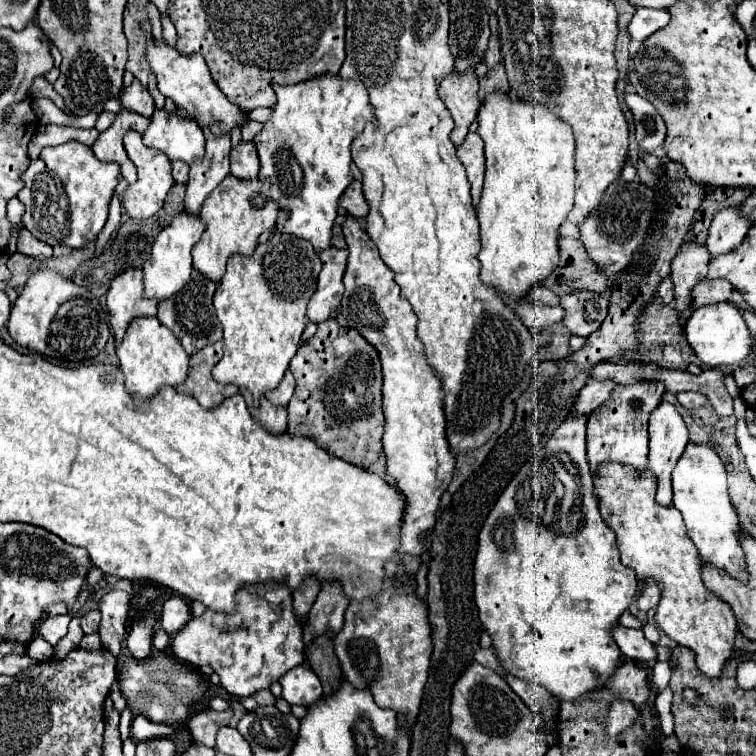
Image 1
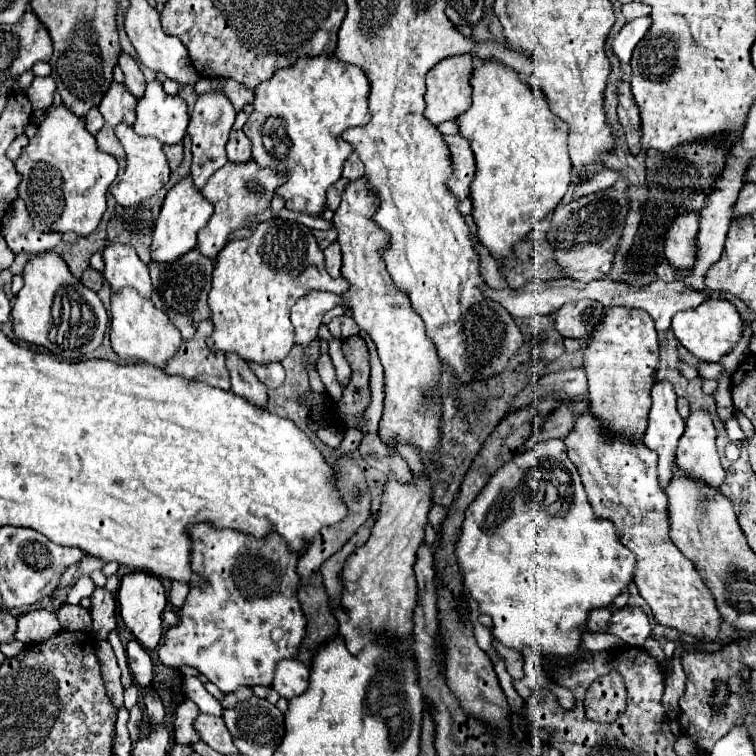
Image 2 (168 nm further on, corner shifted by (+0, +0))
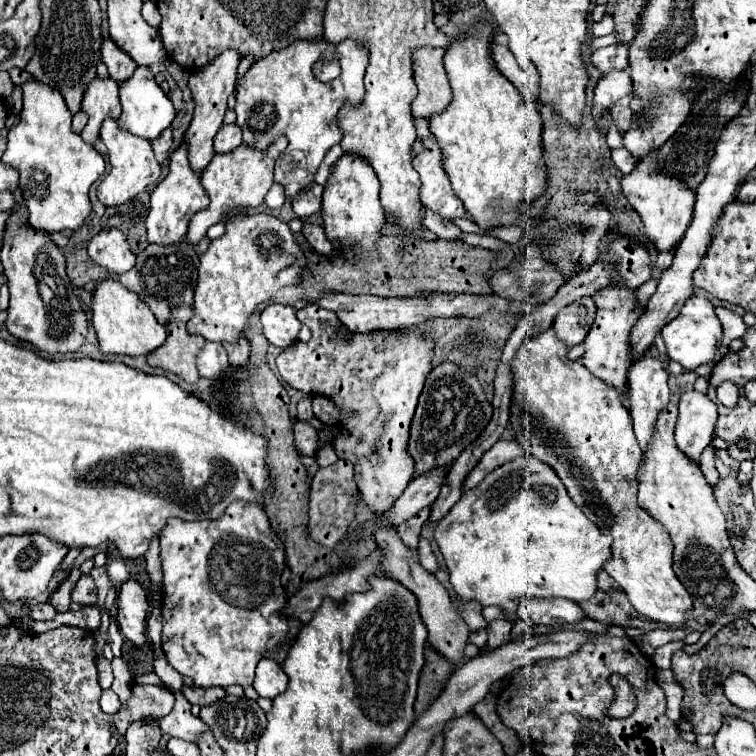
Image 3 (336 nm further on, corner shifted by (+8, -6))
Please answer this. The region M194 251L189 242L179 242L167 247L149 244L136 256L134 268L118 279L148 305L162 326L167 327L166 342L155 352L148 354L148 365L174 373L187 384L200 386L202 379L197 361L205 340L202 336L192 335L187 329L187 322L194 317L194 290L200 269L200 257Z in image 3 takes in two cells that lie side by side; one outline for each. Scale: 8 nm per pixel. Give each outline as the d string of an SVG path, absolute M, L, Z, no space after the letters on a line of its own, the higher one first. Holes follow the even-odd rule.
M179 242L167 247L149 244L136 256L136 265L131 271L119 276L119 282L135 292L148 305L162 326L171 323L171 314L178 307L193 307L194 290L198 281L200 257L189 242Z
M193 307L175 308L167 325L166 342L148 354L147 362L149 366L174 373L187 384L200 386L202 379L197 361L205 340L188 332L187 322L193 317Z

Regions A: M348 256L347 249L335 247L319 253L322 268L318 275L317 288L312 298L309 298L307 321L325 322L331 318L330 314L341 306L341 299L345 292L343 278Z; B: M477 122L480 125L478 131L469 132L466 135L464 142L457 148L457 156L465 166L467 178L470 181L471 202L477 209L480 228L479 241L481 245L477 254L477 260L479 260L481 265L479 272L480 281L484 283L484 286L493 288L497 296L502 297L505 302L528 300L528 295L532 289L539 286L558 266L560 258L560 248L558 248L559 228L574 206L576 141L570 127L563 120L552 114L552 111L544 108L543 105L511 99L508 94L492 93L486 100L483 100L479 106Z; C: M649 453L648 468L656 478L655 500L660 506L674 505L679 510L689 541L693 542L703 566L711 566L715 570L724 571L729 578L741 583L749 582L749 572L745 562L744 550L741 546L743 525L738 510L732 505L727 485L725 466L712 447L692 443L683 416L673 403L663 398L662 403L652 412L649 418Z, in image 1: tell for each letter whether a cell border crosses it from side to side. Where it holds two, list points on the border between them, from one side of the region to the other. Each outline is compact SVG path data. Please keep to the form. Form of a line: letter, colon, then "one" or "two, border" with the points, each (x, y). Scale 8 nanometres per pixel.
A: one
B: two, border (476, 133), (482, 140), (484, 154), (484, 177), (476, 208)
C: two, border (689, 441), (671, 471), (673, 504)

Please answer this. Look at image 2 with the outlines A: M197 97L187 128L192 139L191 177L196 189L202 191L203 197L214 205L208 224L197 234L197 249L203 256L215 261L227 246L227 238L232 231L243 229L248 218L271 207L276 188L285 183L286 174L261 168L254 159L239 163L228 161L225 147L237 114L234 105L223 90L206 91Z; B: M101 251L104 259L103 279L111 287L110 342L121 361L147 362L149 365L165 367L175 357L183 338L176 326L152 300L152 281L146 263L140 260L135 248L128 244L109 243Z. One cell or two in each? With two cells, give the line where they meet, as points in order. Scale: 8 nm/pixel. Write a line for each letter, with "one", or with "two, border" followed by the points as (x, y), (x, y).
A: two, border (228, 161), (205, 182), (202, 190)
B: two, border (112, 293), (128, 287), (148, 299)

